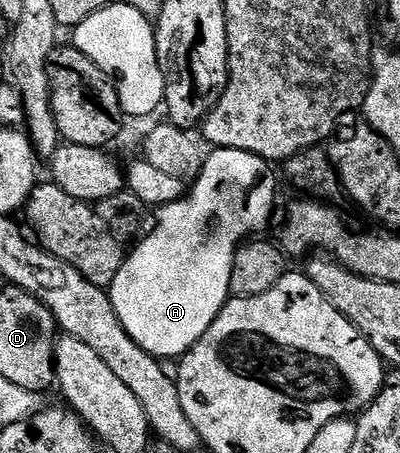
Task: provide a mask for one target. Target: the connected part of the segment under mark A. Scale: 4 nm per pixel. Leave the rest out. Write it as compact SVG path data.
M213 148L204 158L204 166L201 173L197 175L196 180L191 182L190 191L185 192L174 203L163 206L159 210L160 213L156 217L156 226L143 234L144 242L137 247L136 250L127 254L124 266L118 271L118 275L114 275L114 283L110 287L110 296L112 298L112 306L118 315L118 319L122 323L122 327L126 327L126 331L130 335L130 339L134 339L134 343L138 343L138 347L142 347L152 357L157 359L179 359L188 353L194 347L194 343L198 343L198 339L202 339L202 335L206 335L206 331L210 327L210 323L214 323L214 319L222 311L222 307L228 300L232 288L230 287L230 279L234 271L234 259L236 251L241 245L245 244L260 228L267 226L272 220L272 214L277 208L276 201L276 177L272 174L273 166L262 160L258 155L247 153L246 151L238 151L237 149L218 149Z

